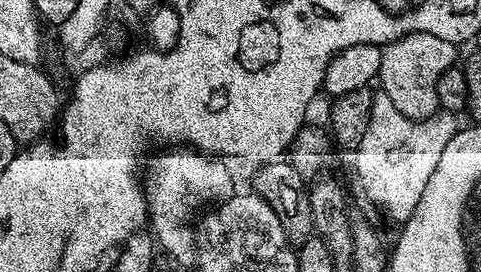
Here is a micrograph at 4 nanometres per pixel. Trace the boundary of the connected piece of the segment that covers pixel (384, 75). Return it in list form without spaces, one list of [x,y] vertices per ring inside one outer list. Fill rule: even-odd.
[[[405,34],[394,42],[382,47],[382,59],[376,79],[381,93],[396,104],[396,108],[405,118],[421,120],[433,118],[439,113],[440,107],[436,96],[436,80],[448,68],[452,68],[459,61],[458,50],[453,41],[431,34]]]

